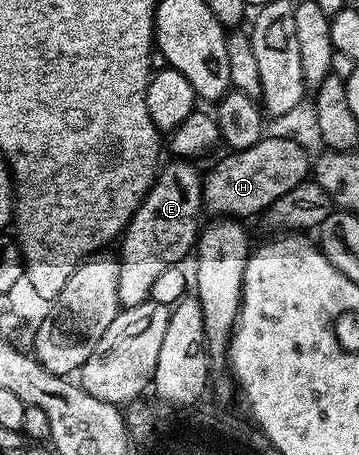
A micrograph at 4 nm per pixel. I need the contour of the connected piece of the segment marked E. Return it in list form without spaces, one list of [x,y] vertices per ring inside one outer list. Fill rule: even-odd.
[[[170,160],[157,171],[153,186],[146,198],[138,205],[138,211],[130,217],[121,235],[122,254],[118,259],[118,304],[119,307],[139,306],[149,299],[153,282],[160,272],[169,266],[177,266],[186,253],[193,251],[200,233],[198,212],[203,209],[203,175],[193,161]]]

